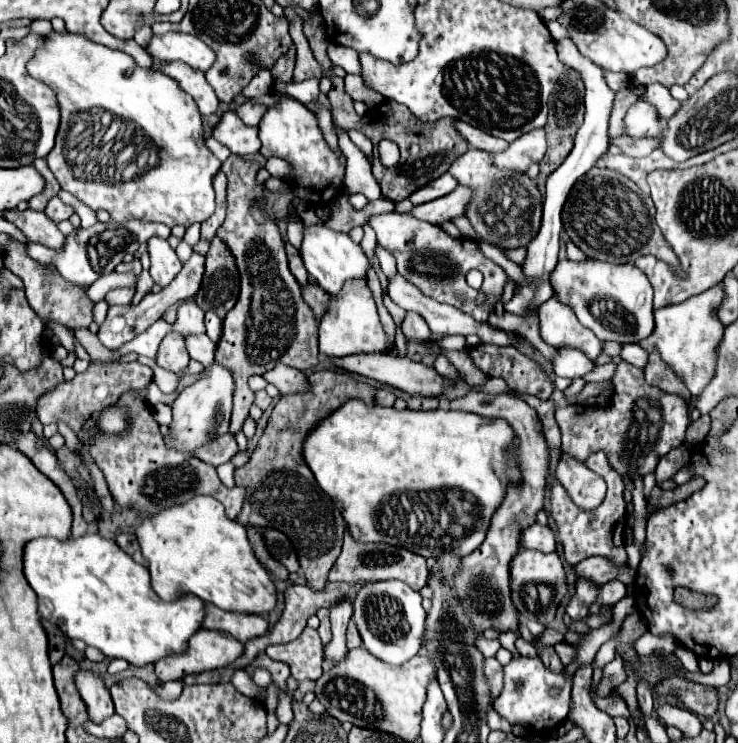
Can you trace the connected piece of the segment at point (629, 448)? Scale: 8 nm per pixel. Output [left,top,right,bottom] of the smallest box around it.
[555,361,689,483]

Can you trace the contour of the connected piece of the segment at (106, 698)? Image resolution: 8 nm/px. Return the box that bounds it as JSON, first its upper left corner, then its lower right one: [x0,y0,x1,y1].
[75,669,115,723]

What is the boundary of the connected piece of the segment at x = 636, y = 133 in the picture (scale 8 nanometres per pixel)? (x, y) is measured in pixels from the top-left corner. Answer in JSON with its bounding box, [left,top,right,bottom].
[625,99,661,137]

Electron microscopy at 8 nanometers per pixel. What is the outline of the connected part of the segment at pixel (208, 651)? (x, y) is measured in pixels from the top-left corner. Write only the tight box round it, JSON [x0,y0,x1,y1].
[155,629,243,683]

